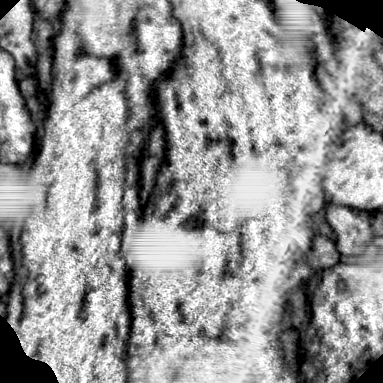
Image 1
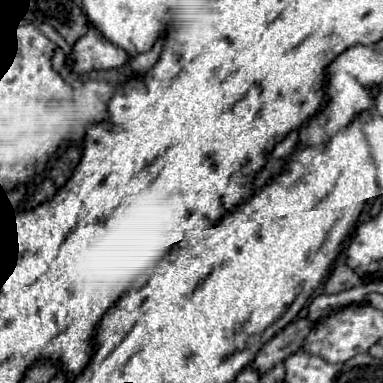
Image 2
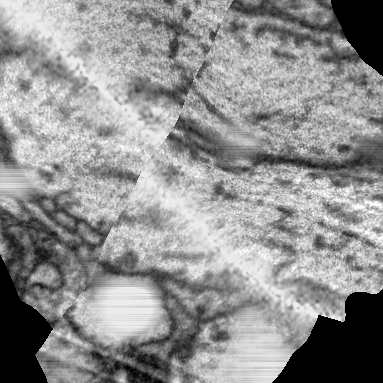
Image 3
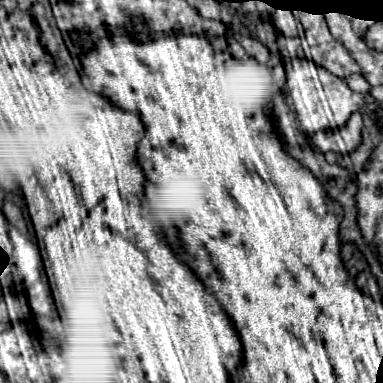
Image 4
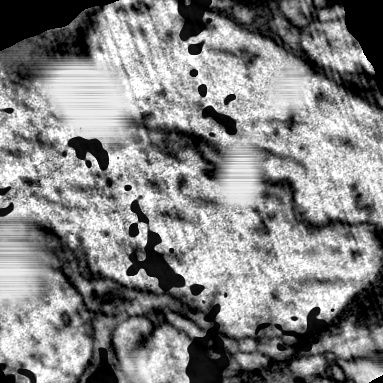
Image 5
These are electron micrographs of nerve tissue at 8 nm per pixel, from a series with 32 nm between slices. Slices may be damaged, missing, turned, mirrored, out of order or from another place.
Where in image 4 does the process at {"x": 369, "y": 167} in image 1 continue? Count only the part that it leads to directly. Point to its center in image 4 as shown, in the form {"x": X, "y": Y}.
{"x": 322, "y": 101}

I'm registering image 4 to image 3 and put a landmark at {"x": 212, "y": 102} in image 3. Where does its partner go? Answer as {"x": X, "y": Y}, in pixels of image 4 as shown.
{"x": 129, "y": 247}

